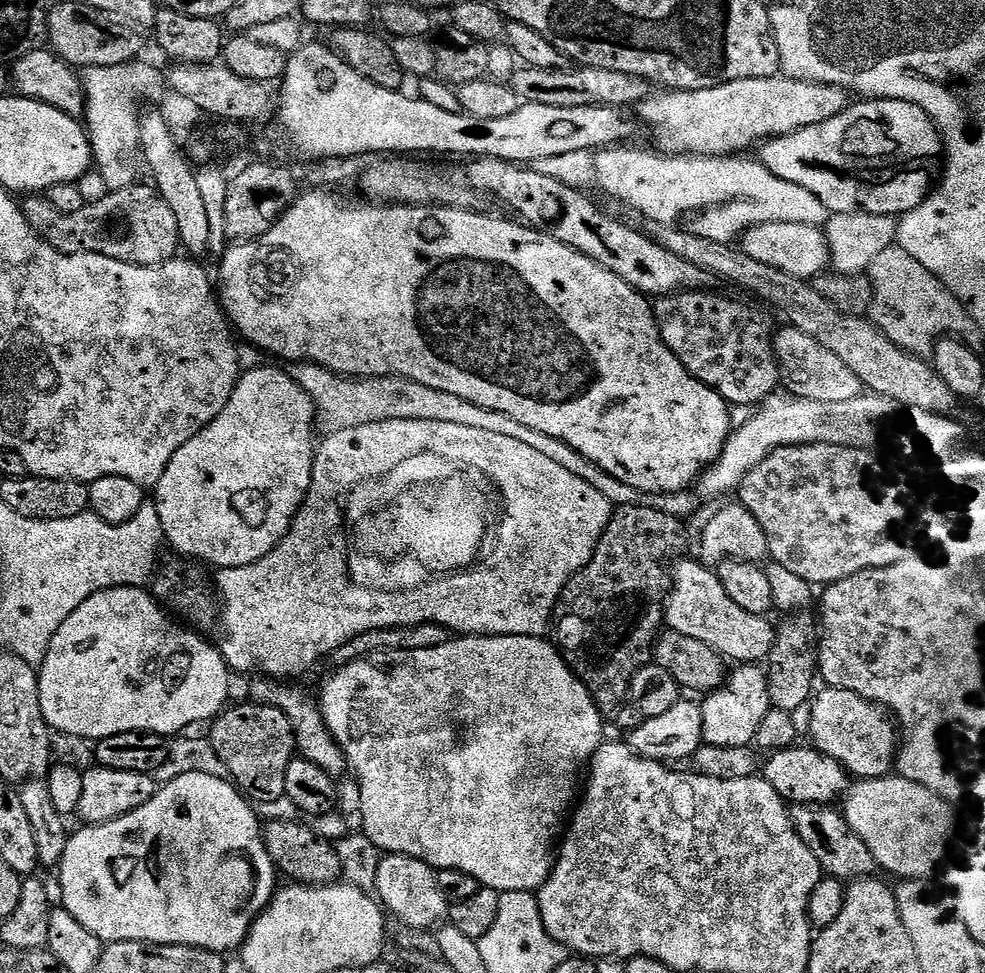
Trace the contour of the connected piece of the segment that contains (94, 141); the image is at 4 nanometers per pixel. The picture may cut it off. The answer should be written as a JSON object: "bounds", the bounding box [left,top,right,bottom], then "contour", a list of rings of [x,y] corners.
{"bounds":[82,62,162,190],"contour":[[[133,62],[131,64],[123,64],[122,66],[94,66],[93,68],[83,69],[82,72],[84,82],[84,115],[82,117],[82,123],[88,133],[88,143],[92,145],[92,158],[95,171],[100,173],[108,190],[128,188],[130,185],[137,183],[138,180],[138,176],[136,176],[136,160],[138,164],[138,153],[140,152],[140,117],[142,115],[140,103],[142,103],[143,100],[154,99],[160,92],[160,84],[162,88],[162,72],[159,72],[154,65],[144,63],[145,62]]]}

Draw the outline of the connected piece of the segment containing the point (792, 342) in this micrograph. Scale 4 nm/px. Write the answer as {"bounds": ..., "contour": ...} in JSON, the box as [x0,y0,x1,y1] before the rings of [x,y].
{"bounds":[775,326,865,402],"contour":[[[784,326],[775,333],[776,361],[780,367],[780,379],[783,387],[793,397],[809,399],[813,402],[847,402],[858,398],[865,391],[864,383],[842,362],[831,350],[826,350],[822,342],[814,342],[810,334],[802,334],[802,330]]]}

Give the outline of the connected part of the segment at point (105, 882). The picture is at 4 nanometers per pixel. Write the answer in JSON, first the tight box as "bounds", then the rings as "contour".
{"bounds":[58,774,278,954],"contour":[[[182,774],[181,777],[174,778],[170,783],[157,787],[156,791],[152,793],[152,797],[142,806],[138,806],[138,810],[105,824],[80,826],[77,832],[73,831],[69,835],[65,852],[58,865],[60,896],[64,899],[62,908],[105,945],[118,942],[142,942],[162,946],[192,946],[221,954],[229,954],[228,952],[232,951],[235,953],[243,948],[244,939],[248,936],[248,931],[252,929],[252,923],[263,914],[264,909],[278,891],[278,883],[276,884],[278,871],[267,852],[264,831],[257,809],[253,807],[248,797],[232,783],[231,779],[223,780],[208,774]]]}

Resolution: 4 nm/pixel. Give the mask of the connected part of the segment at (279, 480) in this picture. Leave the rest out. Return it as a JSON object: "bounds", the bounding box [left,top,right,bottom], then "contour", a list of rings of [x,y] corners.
{"bounds":[154,366,318,570],"contour":[[[263,366],[247,369],[237,380],[234,394],[230,394],[230,402],[226,402],[226,406],[222,406],[222,414],[218,414],[218,418],[214,418],[214,422],[210,422],[210,426],[206,426],[198,434],[194,434],[194,438],[190,438],[190,442],[186,442],[186,446],[182,446],[176,451],[174,458],[170,458],[162,478],[155,486],[154,503],[158,510],[158,518],[162,518],[165,541],[169,545],[172,543],[174,551],[181,552],[184,556],[193,556],[194,559],[201,560],[204,564],[213,564],[213,569],[216,570],[250,566],[261,560],[266,554],[270,554],[270,550],[274,550],[276,545],[284,539],[284,535],[288,533],[296,513],[299,512],[300,506],[304,502],[304,497],[308,494],[318,447],[316,432],[318,433],[318,421],[314,402],[310,398],[310,394],[306,394],[306,390],[302,390],[302,386],[298,386],[298,382],[287,371],[282,372],[278,368],[263,368]]]}

